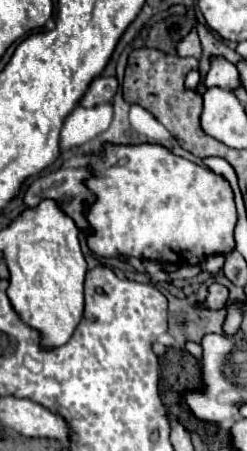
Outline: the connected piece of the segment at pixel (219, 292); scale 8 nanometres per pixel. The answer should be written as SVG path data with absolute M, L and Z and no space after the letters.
M214 283L214 285L210 285L210 293L208 293L208 299L206 299L206 305L212 307L212 309L220 309L224 305L224 301L226 301L226 295L228 295L228 289L218 285L218 283Z

